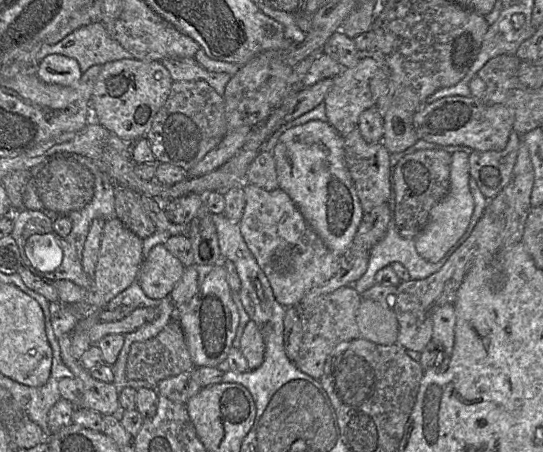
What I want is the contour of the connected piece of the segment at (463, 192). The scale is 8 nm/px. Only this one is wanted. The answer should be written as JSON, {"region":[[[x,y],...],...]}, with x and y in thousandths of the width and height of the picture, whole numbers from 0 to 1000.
{"region":[[[840,336],[832,341],[831,350],[827,425],[796,460],[786,498],[762,529],[772,564],[794,582],[810,577],[843,535],[862,504],[873,467],[873,442],[864,416],[864,343],[856,336]]]}

